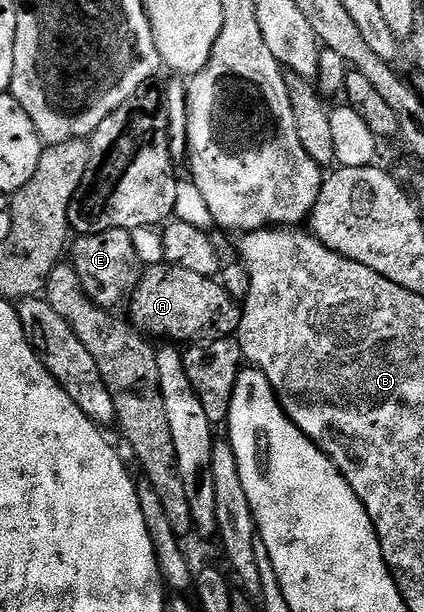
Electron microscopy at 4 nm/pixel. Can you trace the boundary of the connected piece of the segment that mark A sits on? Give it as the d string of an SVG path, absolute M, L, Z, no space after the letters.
M158 262L154 268L140 273L137 287L131 292L133 316L131 320L138 329L149 332L170 332L177 340L184 342L201 342L206 338L229 338L240 329L242 305L228 296L227 290L217 284L216 279L203 274L191 274L191 270L172 267Z

